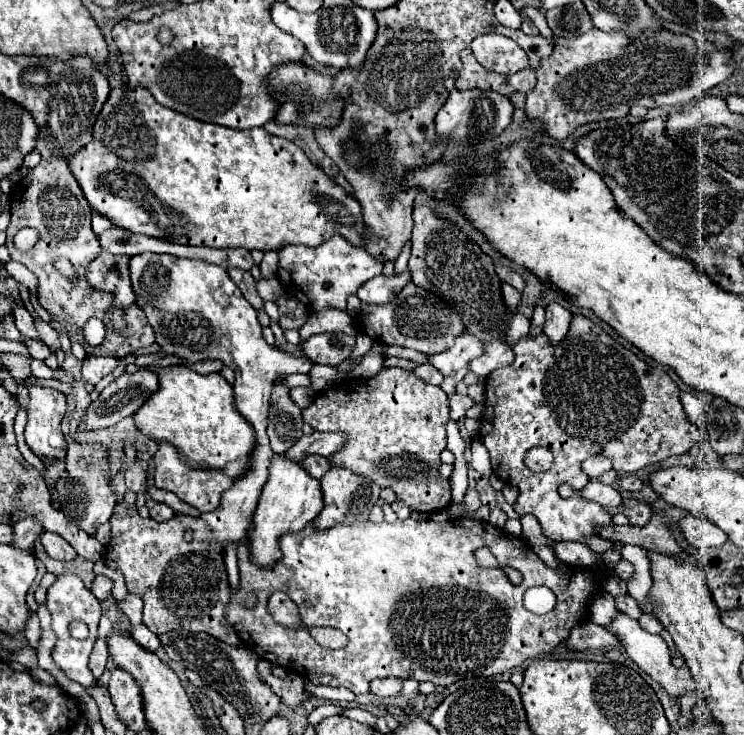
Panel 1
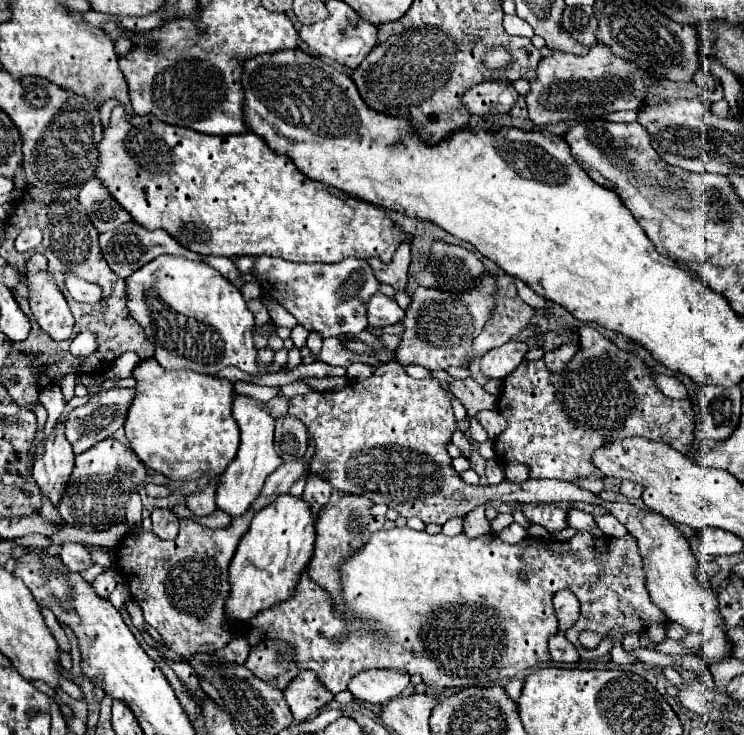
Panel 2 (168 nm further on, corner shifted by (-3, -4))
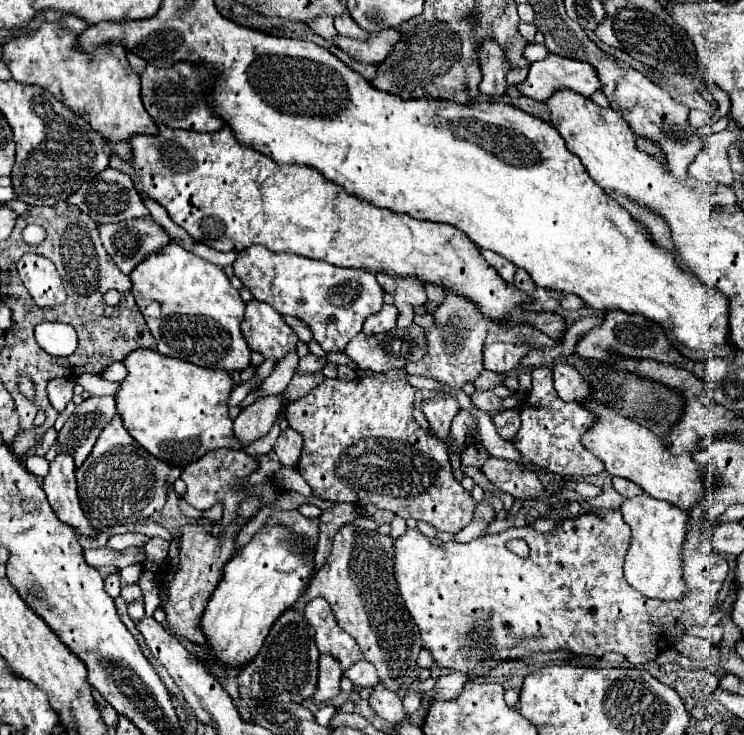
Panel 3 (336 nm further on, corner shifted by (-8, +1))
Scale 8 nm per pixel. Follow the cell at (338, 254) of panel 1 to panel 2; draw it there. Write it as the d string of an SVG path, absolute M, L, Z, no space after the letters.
M255 257L253 277L265 285L265 295L285 307L301 327L325 337L355 335L367 327L367 303L379 291L371 267L363 259L347 257L341 263L291 263L277 257Z

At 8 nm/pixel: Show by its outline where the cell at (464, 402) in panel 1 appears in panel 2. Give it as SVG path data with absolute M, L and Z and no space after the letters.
M493 409L493 411L483 411L483 413L479 413L477 417L479 417L481 425L485 427L489 439L495 439L495 437L507 427L505 417L503 417L499 411L495 411L495 409Z

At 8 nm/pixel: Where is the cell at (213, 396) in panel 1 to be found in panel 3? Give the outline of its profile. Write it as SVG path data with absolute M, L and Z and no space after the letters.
M154 350L132 352L124 364L128 376L116 392L116 408L126 430L146 452L166 464L184 468L212 450L242 448L228 416L228 398L234 382L226 370L170 360Z

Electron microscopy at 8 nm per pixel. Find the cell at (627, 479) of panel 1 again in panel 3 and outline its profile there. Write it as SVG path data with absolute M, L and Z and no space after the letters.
M614 478L612 484L614 484L616 492L620 492L620 494L626 496L626 498L632 498L632 496L638 496L638 494L644 492L640 486L636 486L634 482L630 482L630 480L626 480L626 478Z

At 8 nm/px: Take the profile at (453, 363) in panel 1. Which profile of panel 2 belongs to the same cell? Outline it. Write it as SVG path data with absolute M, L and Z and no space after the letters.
M501 275L499 277L499 291L497 291L497 307L493 309L491 321L483 327L479 337L475 337L475 341L473 341L473 355L471 355L471 359L475 355L479 355L479 353L487 353L489 349L495 349L495 347L507 343L513 335L517 335L527 325L527 321L533 315L535 315L535 309L519 299L517 287L515 287L515 279L511 275Z

